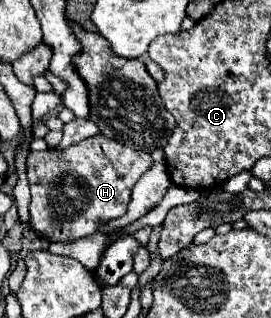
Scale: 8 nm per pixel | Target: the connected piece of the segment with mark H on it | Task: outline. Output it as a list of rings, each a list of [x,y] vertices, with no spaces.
[[[101,134],[65,150],[29,152],[27,176],[31,186],[29,224],[47,242],[75,242],[97,234],[107,222],[121,218],[131,200],[131,188],[151,166],[151,154],[123,146]]]

